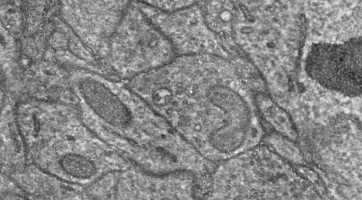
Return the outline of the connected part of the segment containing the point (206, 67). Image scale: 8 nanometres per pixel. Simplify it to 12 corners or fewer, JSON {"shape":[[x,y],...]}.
{"shape":[[177,55],[127,82],[206,159],[261,144],[232,59]]}

